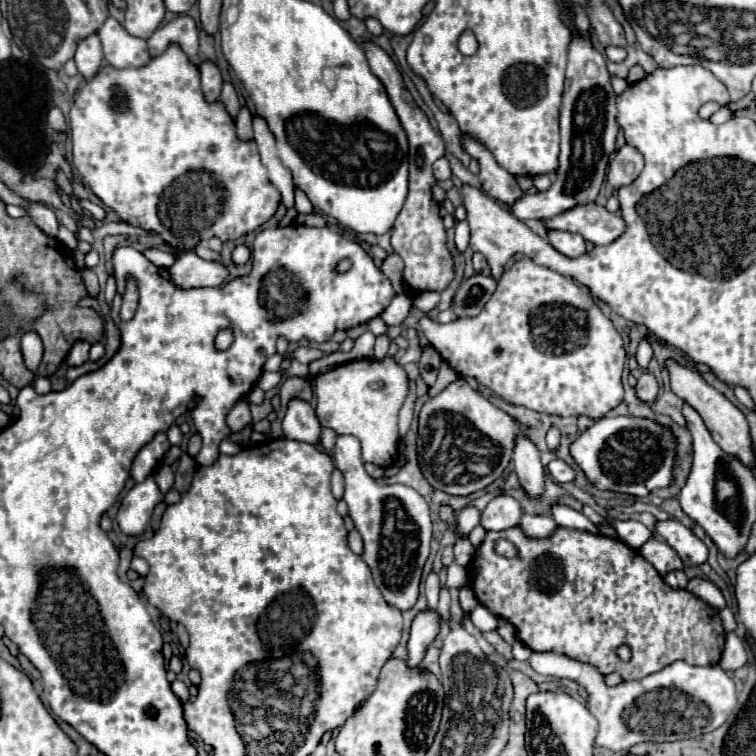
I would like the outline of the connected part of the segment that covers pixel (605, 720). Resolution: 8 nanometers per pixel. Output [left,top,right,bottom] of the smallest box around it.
[529,653,737,751]

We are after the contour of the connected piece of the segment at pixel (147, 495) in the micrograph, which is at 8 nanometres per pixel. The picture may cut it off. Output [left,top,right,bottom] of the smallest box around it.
[117,475,163,537]

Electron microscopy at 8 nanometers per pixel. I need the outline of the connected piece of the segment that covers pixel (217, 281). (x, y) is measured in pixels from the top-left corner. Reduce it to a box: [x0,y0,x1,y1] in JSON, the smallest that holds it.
[169,251,229,289]

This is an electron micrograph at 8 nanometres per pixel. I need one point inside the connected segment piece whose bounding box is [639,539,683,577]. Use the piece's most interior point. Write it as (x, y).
(658, 554)

